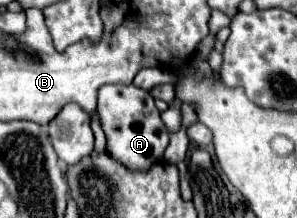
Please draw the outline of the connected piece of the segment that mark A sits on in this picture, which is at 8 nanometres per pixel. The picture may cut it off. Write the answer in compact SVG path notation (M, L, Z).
M106 84L98 92L96 114L108 140L108 154L112 154L128 170L144 172L154 162L162 160L164 150L168 146L168 132L164 122L160 120L158 108L154 106L154 98L146 90L134 84Z

